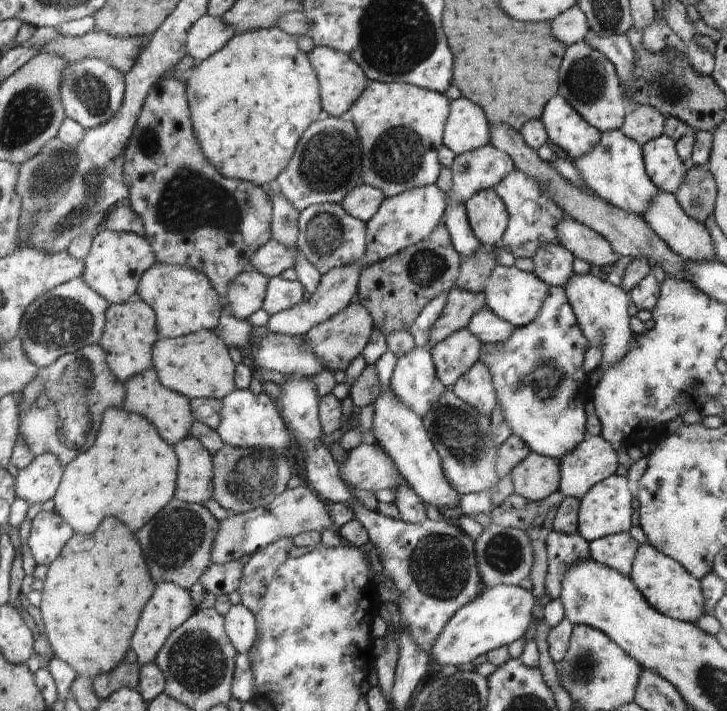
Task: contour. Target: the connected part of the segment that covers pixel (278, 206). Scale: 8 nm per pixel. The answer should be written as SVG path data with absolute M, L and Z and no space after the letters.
M282 192L273 194L271 200L275 210L271 225L272 239L279 240L283 246L291 247L292 249L298 248L298 220L301 212L284 197Z

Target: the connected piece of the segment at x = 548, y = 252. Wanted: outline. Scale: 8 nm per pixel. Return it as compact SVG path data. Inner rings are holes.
M548 241L535 256L534 271L547 285L564 287L566 282L573 276L573 255L560 243Z

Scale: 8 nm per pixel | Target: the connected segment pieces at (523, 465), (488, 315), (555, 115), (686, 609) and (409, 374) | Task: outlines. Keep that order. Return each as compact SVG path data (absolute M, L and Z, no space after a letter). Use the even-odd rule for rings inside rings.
M531 451L509 473L515 494L528 501L542 501L559 491L560 460Z
M484 307L474 314L467 330L483 343L504 343L510 340L516 328Z
M557 93L551 99L543 110L543 117L540 118L544 124L547 136L558 148L566 151L572 159L582 157L584 154L590 153L599 145L602 138L602 132L592 127L576 108L572 107L568 100L561 94Z
M649 543L640 544L635 554L630 578L651 607L672 619L694 623L694 620L704 612L706 602L702 600L703 590L700 590L700 582L694 580L676 560L656 550Z
M416 345L410 353L400 355L397 358L393 374L391 375L390 390L423 418L447 388L443 386L438 378L434 356L431 355L430 350L427 347L418 347Z

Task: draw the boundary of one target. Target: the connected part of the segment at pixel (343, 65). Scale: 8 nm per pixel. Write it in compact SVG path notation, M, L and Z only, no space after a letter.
M314 47L308 53L308 58L318 78L325 115L340 118L347 116L352 104L367 86L368 78L364 75L363 68L350 56L327 47Z

